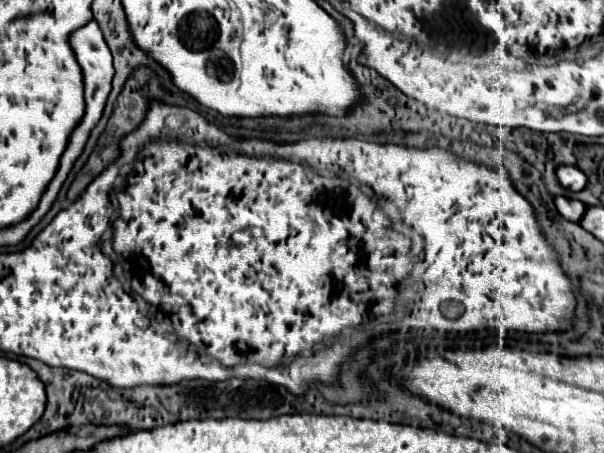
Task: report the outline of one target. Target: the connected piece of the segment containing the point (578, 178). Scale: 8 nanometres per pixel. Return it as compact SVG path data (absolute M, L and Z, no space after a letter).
M559 167L557 179L559 179L561 187L565 187L569 191L581 191L587 185L587 177L577 167Z

